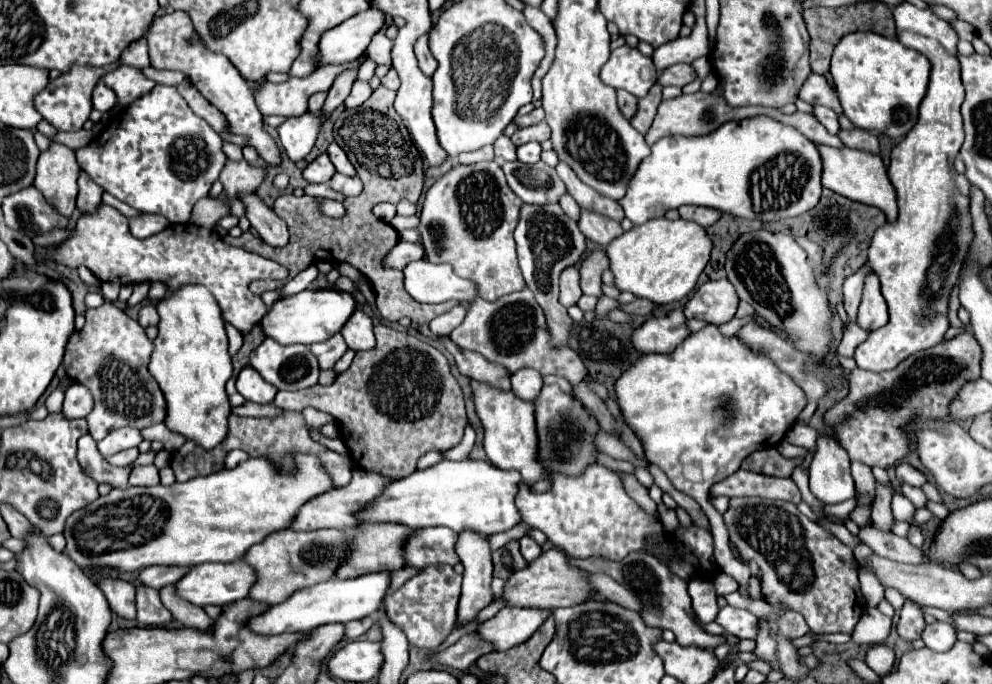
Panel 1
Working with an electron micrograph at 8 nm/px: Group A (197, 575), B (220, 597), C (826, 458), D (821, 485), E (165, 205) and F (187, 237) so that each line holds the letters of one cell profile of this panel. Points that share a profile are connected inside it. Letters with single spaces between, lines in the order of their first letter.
A B
C D
E
F

